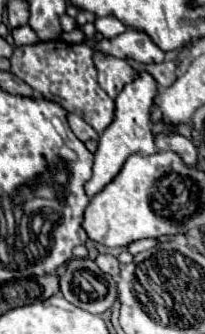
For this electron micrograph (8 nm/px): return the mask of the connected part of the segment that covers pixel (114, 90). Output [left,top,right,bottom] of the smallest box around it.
[93,49,135,99]

